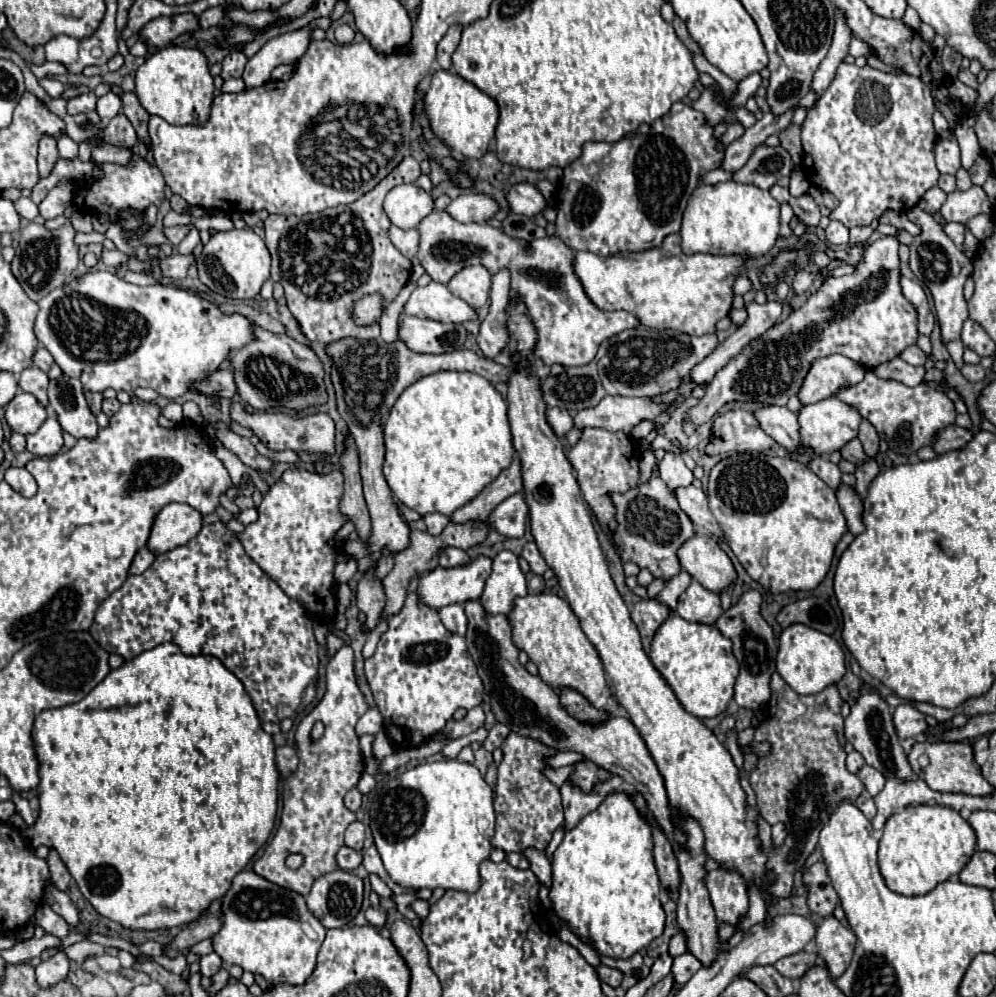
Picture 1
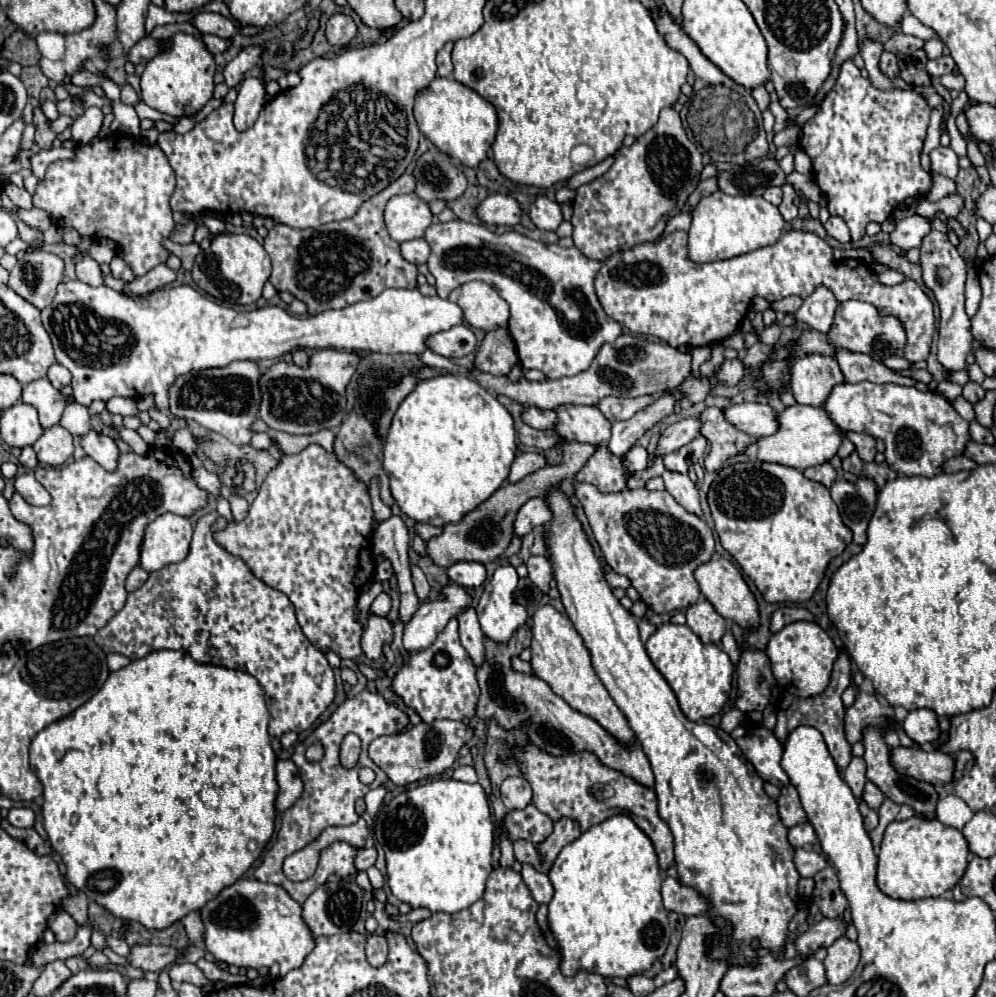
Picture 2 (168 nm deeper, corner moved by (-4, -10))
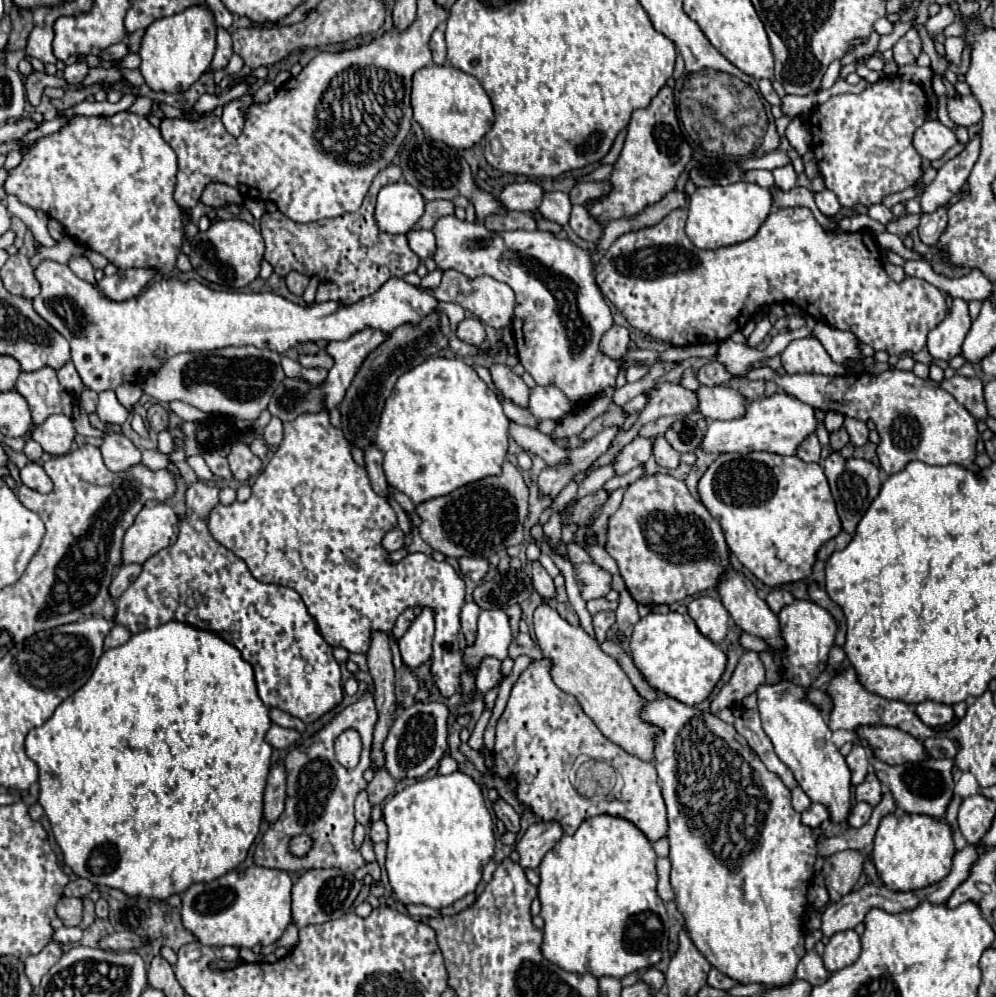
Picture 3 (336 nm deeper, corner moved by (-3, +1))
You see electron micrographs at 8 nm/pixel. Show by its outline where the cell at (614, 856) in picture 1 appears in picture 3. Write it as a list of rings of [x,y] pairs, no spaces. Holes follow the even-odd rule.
[[[601,814],[585,820],[573,836],[563,834],[539,864],[541,882],[537,886],[537,896],[541,902],[541,918],[545,920],[541,944],[543,956],[567,972],[589,972],[595,978],[623,978],[631,972],[655,966],[663,958],[669,938],[665,904],[655,890],[655,860],[657,854],[647,836],[623,818]]]

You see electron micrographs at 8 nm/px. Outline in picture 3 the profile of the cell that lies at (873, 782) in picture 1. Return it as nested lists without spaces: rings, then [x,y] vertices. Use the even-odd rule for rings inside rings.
[[[875,772],[867,774],[865,782],[855,788],[855,798],[857,802],[867,802],[871,806],[877,806],[881,802],[881,782]]]

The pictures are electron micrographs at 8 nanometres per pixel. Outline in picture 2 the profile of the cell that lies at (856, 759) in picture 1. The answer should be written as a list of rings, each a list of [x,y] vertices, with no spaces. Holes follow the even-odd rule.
[[[854,757],[848,765],[848,769],[844,771],[844,781],[848,783],[848,787],[852,789],[854,797],[860,799],[864,785],[866,785],[866,763],[862,757]]]

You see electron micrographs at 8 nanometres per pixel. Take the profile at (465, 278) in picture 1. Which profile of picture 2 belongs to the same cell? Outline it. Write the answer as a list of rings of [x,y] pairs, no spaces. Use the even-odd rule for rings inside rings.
[[[470,281],[454,289],[448,297],[462,311],[464,319],[482,331],[492,331],[508,323],[508,303],[484,281]]]

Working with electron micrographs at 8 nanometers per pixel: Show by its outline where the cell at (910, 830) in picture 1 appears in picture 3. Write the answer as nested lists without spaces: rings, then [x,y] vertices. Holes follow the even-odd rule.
[[[889,814],[879,824],[871,856],[877,876],[889,890],[909,892],[943,880],[951,870],[953,854],[953,830],[947,822],[919,814]]]

